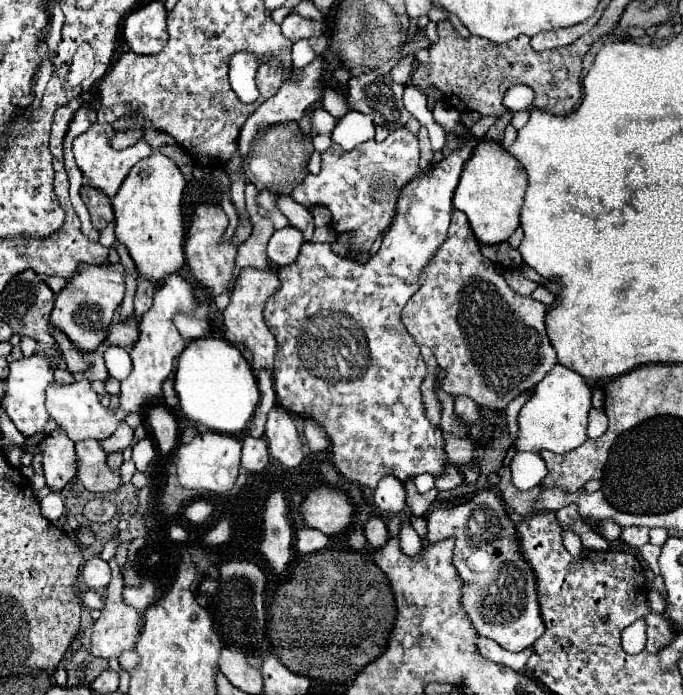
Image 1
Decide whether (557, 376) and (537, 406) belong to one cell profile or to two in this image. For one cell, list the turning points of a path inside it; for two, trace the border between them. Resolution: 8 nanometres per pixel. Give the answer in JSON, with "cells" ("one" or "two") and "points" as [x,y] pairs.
{"cells":"one","points":[[545,401]]}

